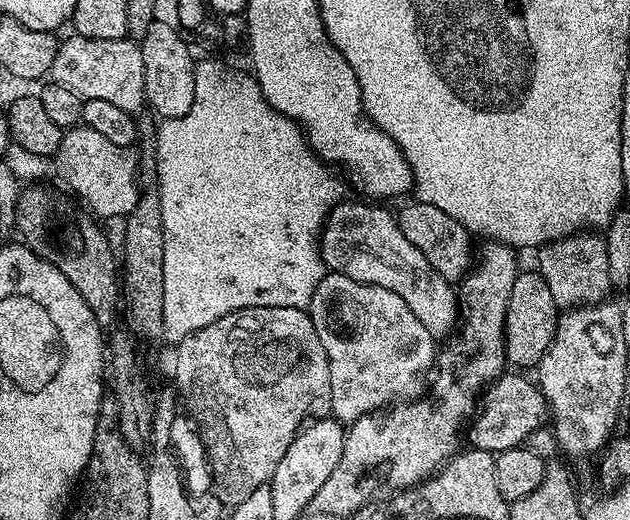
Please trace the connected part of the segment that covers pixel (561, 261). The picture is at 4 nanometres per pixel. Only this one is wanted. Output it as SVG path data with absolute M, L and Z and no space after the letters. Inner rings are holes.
M577 232L567 234L556 242L539 247L540 266L538 272L550 287L550 296L561 310L571 310L577 306L591 306L594 302L605 301L613 289L607 275L606 244L596 232Z

